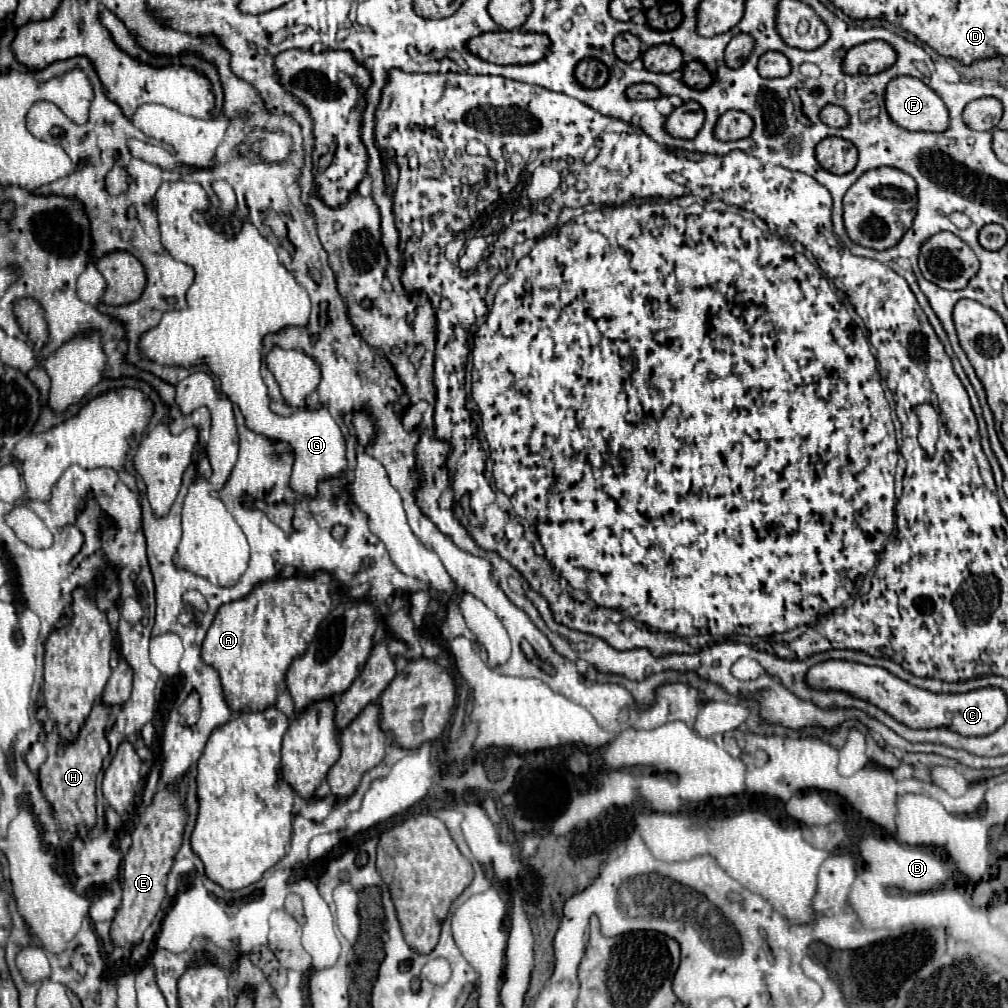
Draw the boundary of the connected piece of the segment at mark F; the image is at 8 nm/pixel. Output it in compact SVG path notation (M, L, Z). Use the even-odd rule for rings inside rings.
M897 76L885 88L885 108L893 122L905 130L925 130L925 132L943 132L949 126L949 114L943 100L921 80L911 76Z

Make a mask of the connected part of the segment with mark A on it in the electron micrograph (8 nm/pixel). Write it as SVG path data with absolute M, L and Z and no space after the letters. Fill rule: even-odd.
M325 572L311 578L275 578L259 584L247 598L219 608L201 646L201 658L219 672L231 712L261 710L275 704L277 692L285 690L285 674L291 662L305 654L317 626L329 614L333 590L333 580Z

